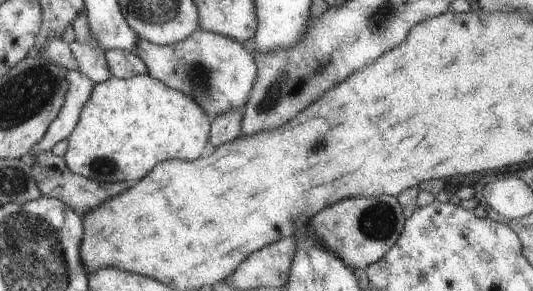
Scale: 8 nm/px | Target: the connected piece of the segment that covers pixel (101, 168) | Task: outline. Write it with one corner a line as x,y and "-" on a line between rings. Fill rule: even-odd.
148,74
127,80
110,77
105,82
95,83
89,100
81,110
79,122
68,136
69,146
64,159
73,174
98,183
141,180
160,162
171,159
192,161
203,156
208,152
209,132
209,116
191,96
172,89

